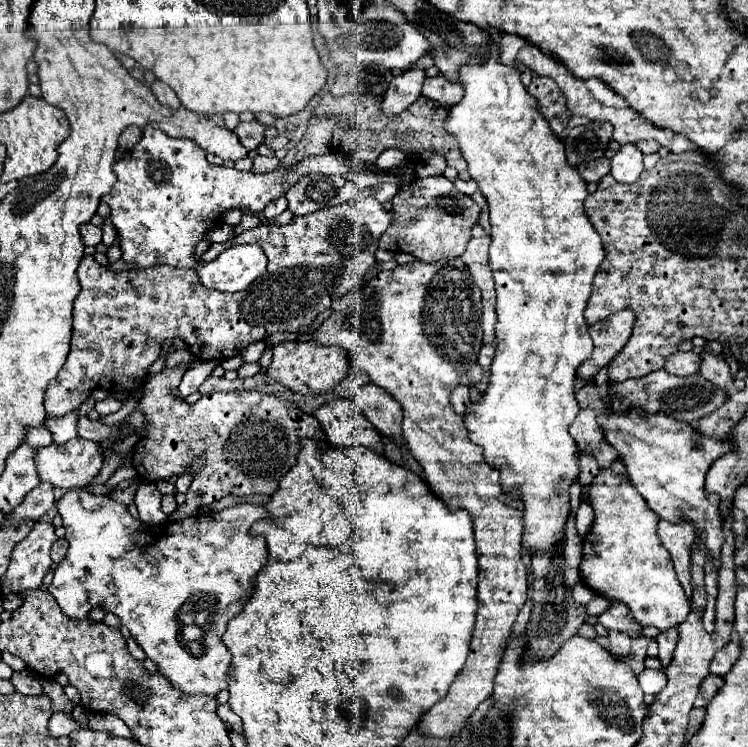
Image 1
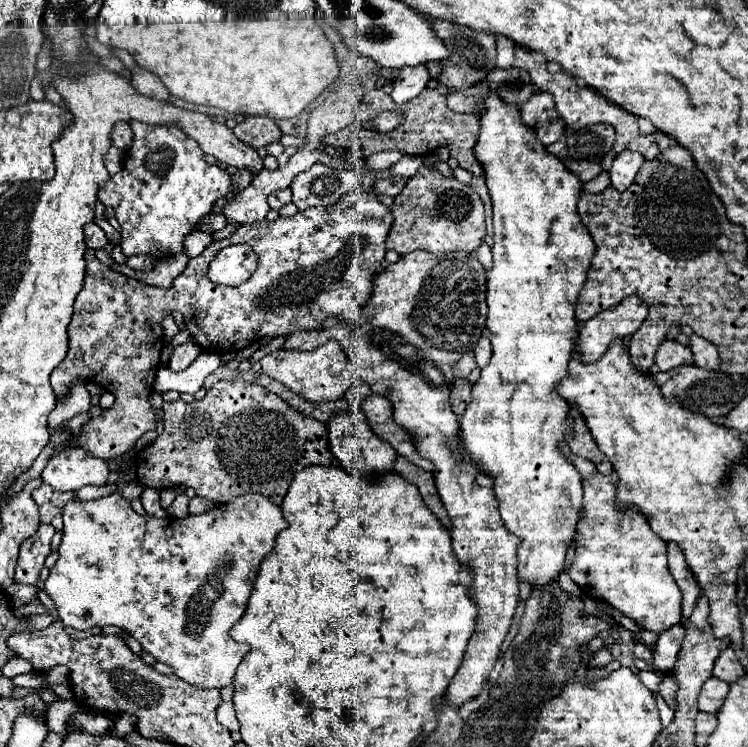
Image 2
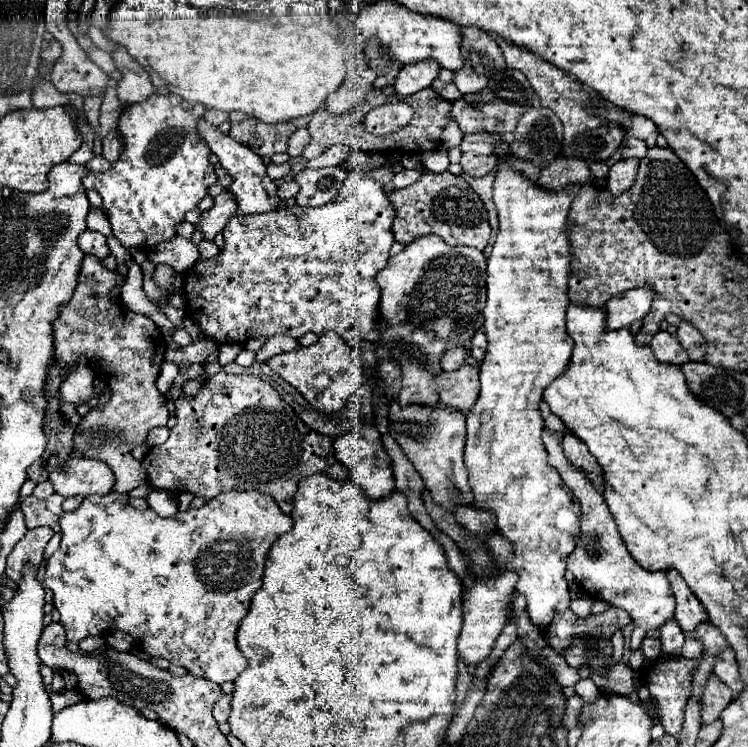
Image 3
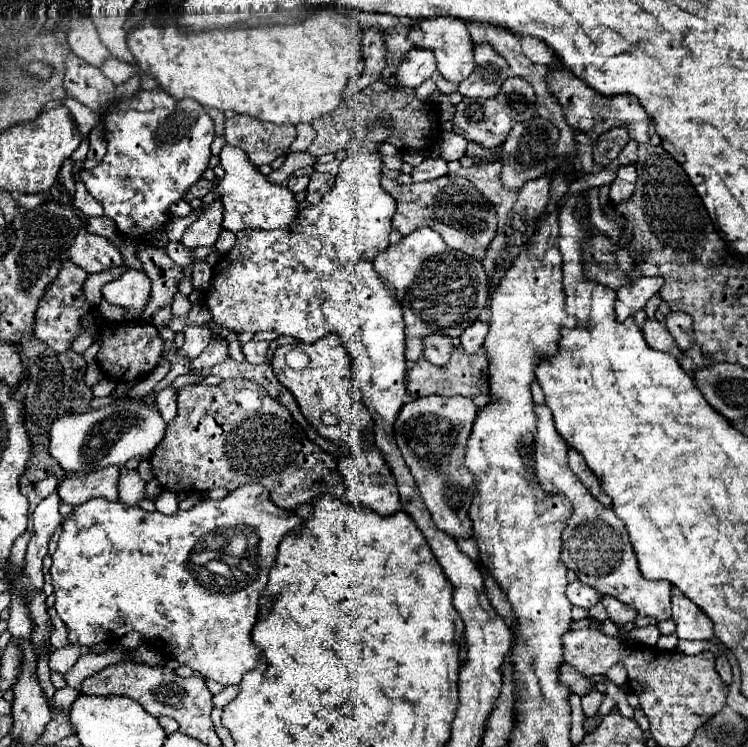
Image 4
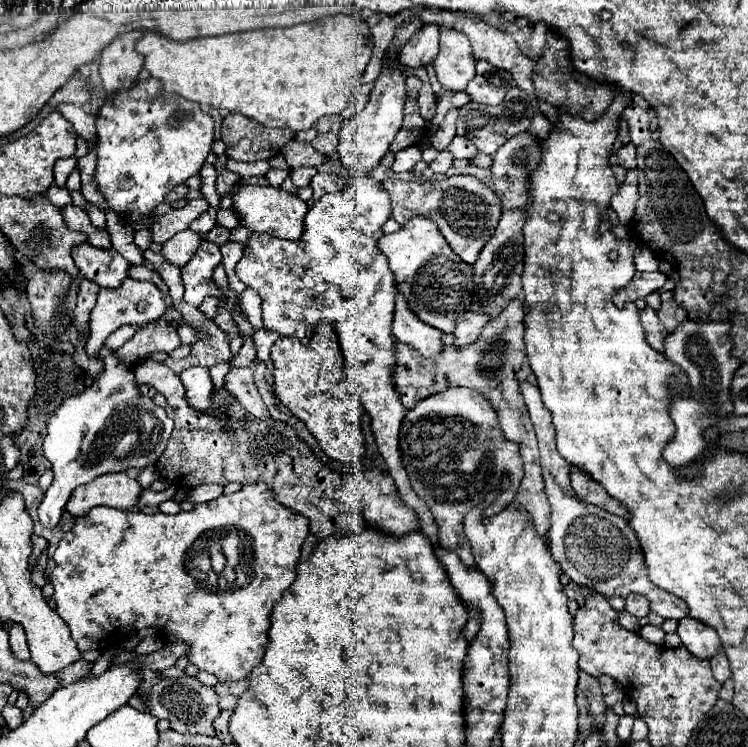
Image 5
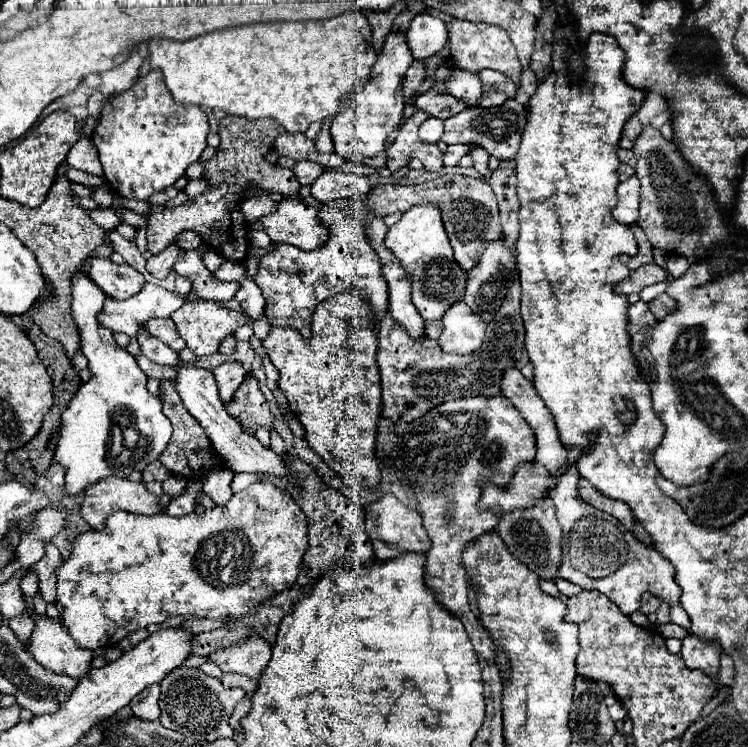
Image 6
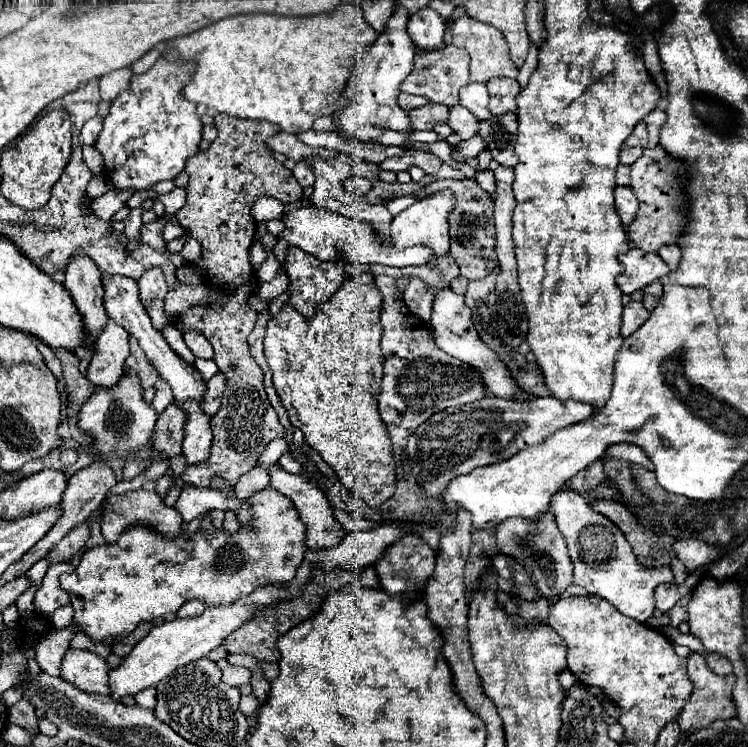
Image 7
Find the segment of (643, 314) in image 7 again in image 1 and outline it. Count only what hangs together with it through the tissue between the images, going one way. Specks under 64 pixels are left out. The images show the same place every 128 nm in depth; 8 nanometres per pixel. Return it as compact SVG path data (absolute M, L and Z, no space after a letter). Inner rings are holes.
M676 352L676 354L668 356L668 360L664 364L664 370L668 370L670 374L676 374L676 376L694 374L694 372L698 372L698 368L700 368L700 354L696 354L696 352Z

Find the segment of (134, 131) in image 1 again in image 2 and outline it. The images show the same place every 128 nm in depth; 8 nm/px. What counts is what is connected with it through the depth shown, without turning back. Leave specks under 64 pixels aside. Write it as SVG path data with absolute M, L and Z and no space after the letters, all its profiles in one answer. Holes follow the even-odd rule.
M116 122L112 132L110 132L110 144L120 148L120 150L128 150L132 144L132 130L128 122Z

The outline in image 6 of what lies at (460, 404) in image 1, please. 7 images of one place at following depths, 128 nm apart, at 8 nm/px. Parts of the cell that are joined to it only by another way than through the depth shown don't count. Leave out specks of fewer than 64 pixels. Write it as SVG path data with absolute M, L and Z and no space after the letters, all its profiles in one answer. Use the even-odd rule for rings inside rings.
M514 272L512 286L504 298L502 308L496 312L496 318L486 328L486 342L482 344L480 352L474 352L470 356L458 356L458 354L446 354L436 340L432 338L412 338L400 324L394 322L392 314L386 310L384 316L378 320L378 368L382 376L382 416L392 420L394 424L408 424L412 420L418 420L424 416L424 412L430 412L432 408L456 400L456 398L468 398L468 396L498 396L500 394L500 380L504 374L504 368L514 366L522 358L524 350L524 324L520 316L520 284L518 276ZM550 498L540 500L534 508L528 510L516 510L508 512L504 518L500 518L498 526L494 528L500 538L504 540L506 548L512 550L512 554L528 566L528 570L536 572L542 580L556 580L556 572L560 566L560 544L562 544L562 530L554 514L554 504Z

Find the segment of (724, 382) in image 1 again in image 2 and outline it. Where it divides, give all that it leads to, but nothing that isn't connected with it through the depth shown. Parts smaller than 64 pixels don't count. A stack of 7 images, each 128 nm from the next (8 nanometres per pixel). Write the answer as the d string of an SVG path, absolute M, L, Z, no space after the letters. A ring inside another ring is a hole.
M698 334L690 336L690 350L694 354L696 366L706 368L706 370L718 370L720 368L718 350L708 340L704 340L702 336L698 336Z

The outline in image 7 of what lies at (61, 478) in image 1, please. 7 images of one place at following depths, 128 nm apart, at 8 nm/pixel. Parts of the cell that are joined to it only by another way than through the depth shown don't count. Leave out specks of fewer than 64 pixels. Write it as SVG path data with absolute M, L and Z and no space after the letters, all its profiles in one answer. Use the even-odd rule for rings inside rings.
M134 490L134 492L128 492L124 496L112 496L108 510L104 510L102 516L100 516L100 522L102 522L102 534L104 534L106 542L120 540L124 530L128 530L134 524L148 524L152 528L158 528L158 532L162 536L168 536L168 538L176 538L182 532L182 526L184 526L182 516L174 508L164 506L162 498L154 490L152 492Z

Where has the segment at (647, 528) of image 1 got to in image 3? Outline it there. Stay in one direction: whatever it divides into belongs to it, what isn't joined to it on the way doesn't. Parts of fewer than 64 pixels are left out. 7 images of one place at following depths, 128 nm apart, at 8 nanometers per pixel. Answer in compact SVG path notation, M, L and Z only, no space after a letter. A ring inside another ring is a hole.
M544 428L542 440L544 440L544 448L548 452L548 464L552 468L556 468L556 472L560 474L564 484L574 492L574 496L578 498L580 508L582 508L580 536L576 540L574 552L568 556L568 570L572 572L576 584L580 584L580 588L588 596L604 600L612 606L624 608L632 616L634 629L631 634L630 649L637 650L641 647L648 630L656 630L664 622L674 618L676 602L674 602L666 572L648 572L630 556L630 552L626 550L624 540L616 528L616 522L604 502L604 496L588 482L584 472L580 474L572 464L568 464L564 452L562 452L564 434L566 434L564 430L552 432L552 430Z

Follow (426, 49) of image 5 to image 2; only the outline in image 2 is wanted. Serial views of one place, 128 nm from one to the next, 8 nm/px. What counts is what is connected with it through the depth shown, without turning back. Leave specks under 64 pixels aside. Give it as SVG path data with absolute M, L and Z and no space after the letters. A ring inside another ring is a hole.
M412 66L412 68L398 70L394 78L394 88L392 88L394 102L402 104L416 98L426 88L428 80L430 80L430 74L426 66Z

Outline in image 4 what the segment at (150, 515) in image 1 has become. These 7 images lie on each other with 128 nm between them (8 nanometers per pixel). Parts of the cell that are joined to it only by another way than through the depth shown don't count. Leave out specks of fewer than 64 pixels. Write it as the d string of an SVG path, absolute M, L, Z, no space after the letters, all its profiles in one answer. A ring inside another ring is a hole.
M162 492L156 500L156 510L162 512L162 514L174 514L178 510L178 500L176 500L176 494L174 492Z

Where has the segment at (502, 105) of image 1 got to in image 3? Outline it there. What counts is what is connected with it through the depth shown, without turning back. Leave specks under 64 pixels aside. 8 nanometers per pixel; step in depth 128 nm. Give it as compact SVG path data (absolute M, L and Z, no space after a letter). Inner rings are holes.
M498 158L500 170L494 182L500 230L488 260L486 276L488 302L484 308L484 332L488 336L488 348L480 366L480 396L476 406L466 414L468 436L464 464L468 468L474 506L492 512L496 516L496 532L508 538L514 546L514 558L506 568L518 574L516 592L526 598L530 622L544 630L556 612L570 608L570 584L564 574L568 554L574 548L574 538L580 532L580 504L572 490L560 480L558 472L546 464L546 448L542 444L544 420L538 410L544 388L566 370L574 348L574 342L566 332L566 308L570 304L570 242L566 218L576 196L576 186L548 192L514 172L508 162L510 158Z

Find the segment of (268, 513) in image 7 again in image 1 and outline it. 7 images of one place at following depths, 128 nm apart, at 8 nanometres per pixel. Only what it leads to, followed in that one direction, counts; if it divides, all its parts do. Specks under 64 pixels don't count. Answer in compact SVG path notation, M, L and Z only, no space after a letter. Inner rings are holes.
M70 490L66 492L60 500L58 500L58 512L64 520L64 528L66 528L66 540L68 540L68 552L66 558L56 566L54 570L54 578L48 586L48 592L56 598L58 606L62 608L62 612L70 618L70 620L84 620L88 618L92 608L102 608L104 612L112 612L116 614L122 624L130 630L130 634L134 636L134 640L140 644L140 648L146 652L146 656L150 660L154 660L158 664L158 672L164 674L168 680L172 680L172 684L176 688L180 688L184 694L208 694L208 696L216 696L220 690L224 690L228 686L228 668L232 662L232 654L230 650L224 646L222 636L226 632L226 624L228 620L232 620L234 616L240 614L240 610L244 608L244 604L248 602L248 598L254 594L254 584L256 584L256 574L260 572L260 568L264 568L266 560L268 560L268 548L266 548L266 538L264 536L252 536L250 528L254 522L258 520L268 520L270 514L264 506L258 504L236 504L230 508L224 508L220 512L210 512L210 514L198 514L198 516L190 516L184 520L168 520L162 526L148 526L138 518L132 518L132 514L128 512L128 508L116 500L112 500L110 496L96 496L90 494L88 490Z

